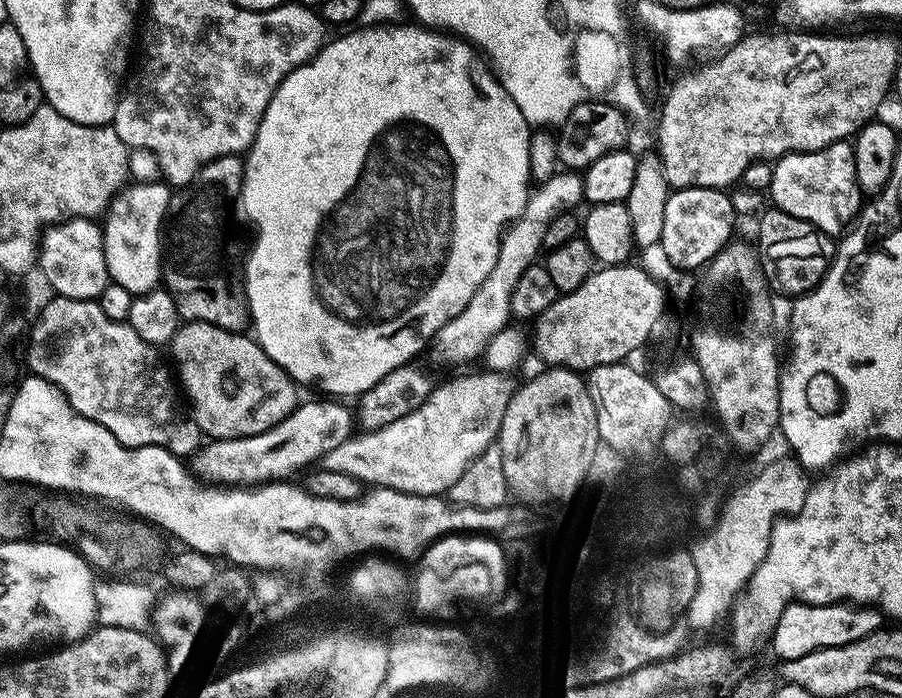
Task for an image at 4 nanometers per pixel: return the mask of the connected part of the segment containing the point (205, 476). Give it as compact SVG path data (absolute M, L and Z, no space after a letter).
M320 398L324 400L308 400L305 402L297 403L296 409L285 418L282 422L278 422L278 426L274 426L270 430L266 430L262 434L258 434L257 436L247 436L246 438L234 438L233 440L214 440L209 439L207 443L205 443L199 450L197 450L194 455L191 457L190 460L190 468L193 473L201 481L207 482L209 485L212 486L259 486L262 484L267 484L269 482L280 482L283 481L285 478L292 478L296 471L299 468L307 469L309 466L315 465L317 461L321 459L321 457L325 456L326 454L330 454L330 450L334 450L334 446L342 446L342 442L346 442L348 437L353 435L354 432L354 412L351 407L348 408L346 405L347 403L341 402L339 399L336 398Z

